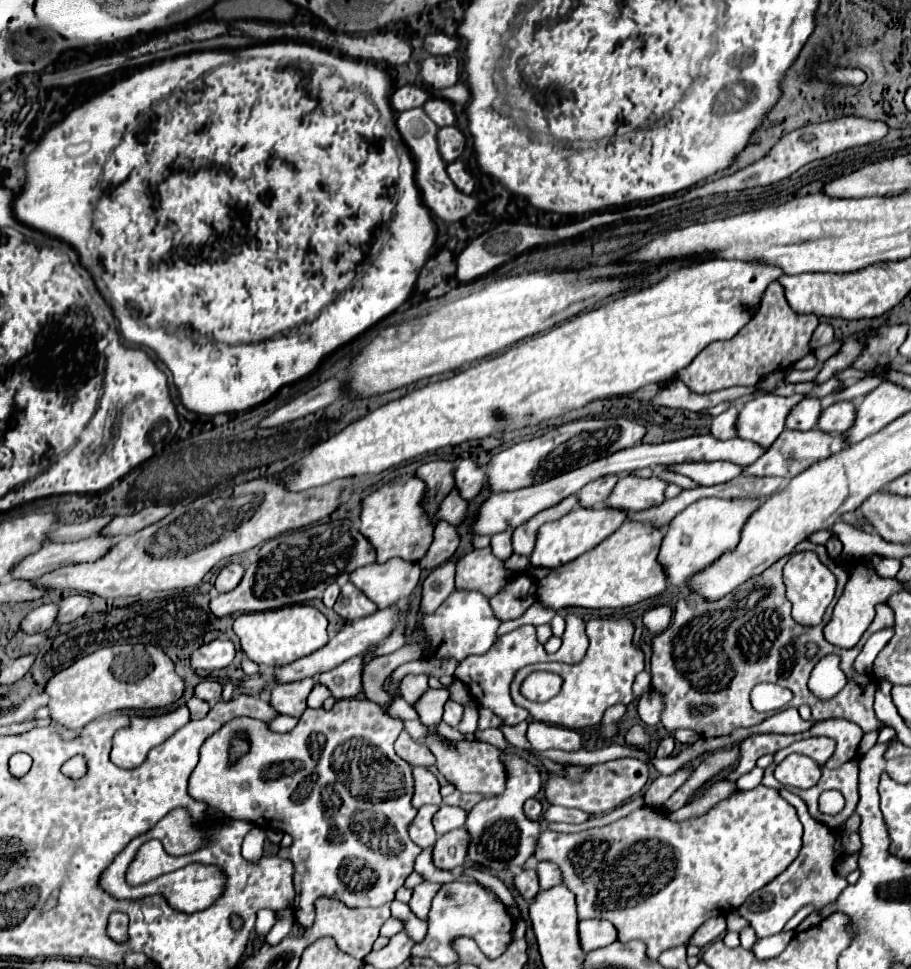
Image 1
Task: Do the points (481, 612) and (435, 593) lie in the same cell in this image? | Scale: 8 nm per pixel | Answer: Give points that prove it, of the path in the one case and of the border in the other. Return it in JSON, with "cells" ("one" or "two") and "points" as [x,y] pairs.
{"cells":"two","points":[[418,622],[425,615],[433,614],[440,607],[440,604],[443,604],[444,600],[454,591],[455,587]]}

